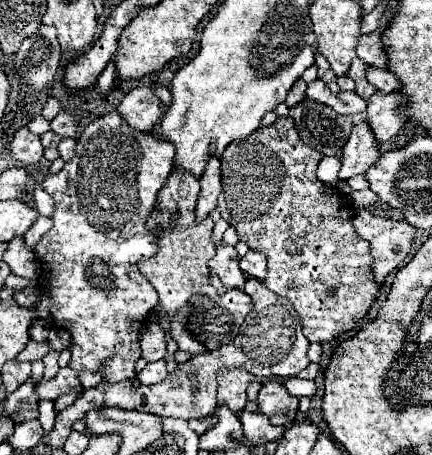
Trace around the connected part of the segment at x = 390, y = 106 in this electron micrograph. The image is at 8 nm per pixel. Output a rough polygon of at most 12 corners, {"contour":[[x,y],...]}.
{"contour":[[375,92],[367,102],[367,124],[379,144],[401,130],[397,92]]}

